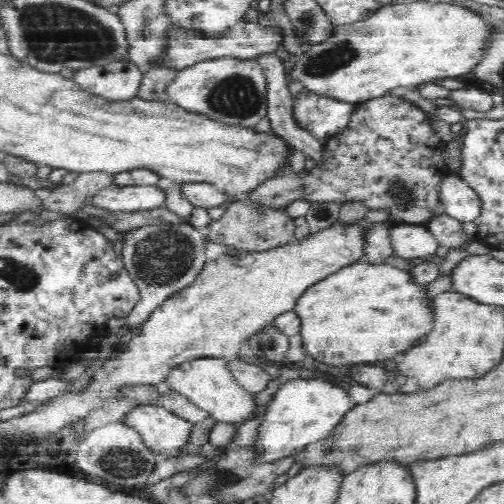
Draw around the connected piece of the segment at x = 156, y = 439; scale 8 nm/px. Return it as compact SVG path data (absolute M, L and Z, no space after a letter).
M138 405L124 418L136 428L142 440L160 459L180 458L192 442L195 422L158 405Z

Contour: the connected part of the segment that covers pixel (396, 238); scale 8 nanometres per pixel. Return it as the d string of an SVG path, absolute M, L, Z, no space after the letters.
M392 224L390 238L393 254L403 259L428 257L434 255L439 248L438 242L425 224Z

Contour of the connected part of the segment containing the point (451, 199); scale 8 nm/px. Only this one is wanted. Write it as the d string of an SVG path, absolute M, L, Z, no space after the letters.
M452 174L441 190L446 215L464 223L478 221L484 209L484 201L458 174Z

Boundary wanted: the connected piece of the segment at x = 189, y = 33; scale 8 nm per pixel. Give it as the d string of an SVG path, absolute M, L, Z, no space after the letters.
M244 17L215 35L208 35L206 31L192 27L173 27L170 28L170 48L164 66L184 68L222 57L256 59L262 54L275 54L274 52L284 48L284 38L286 33L282 25L264 26L259 21L252 22L252 20L245 20Z

